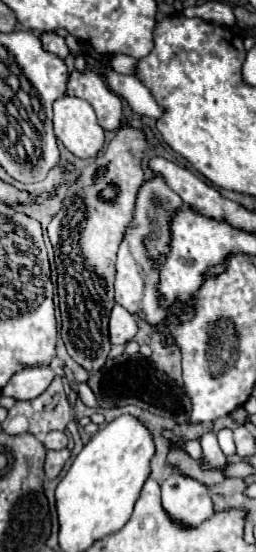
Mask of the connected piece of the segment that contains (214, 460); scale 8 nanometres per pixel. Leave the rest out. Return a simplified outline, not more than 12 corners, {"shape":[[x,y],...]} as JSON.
{"shape":[[213,432],[201,436],[203,470],[217,472],[227,464]]}

